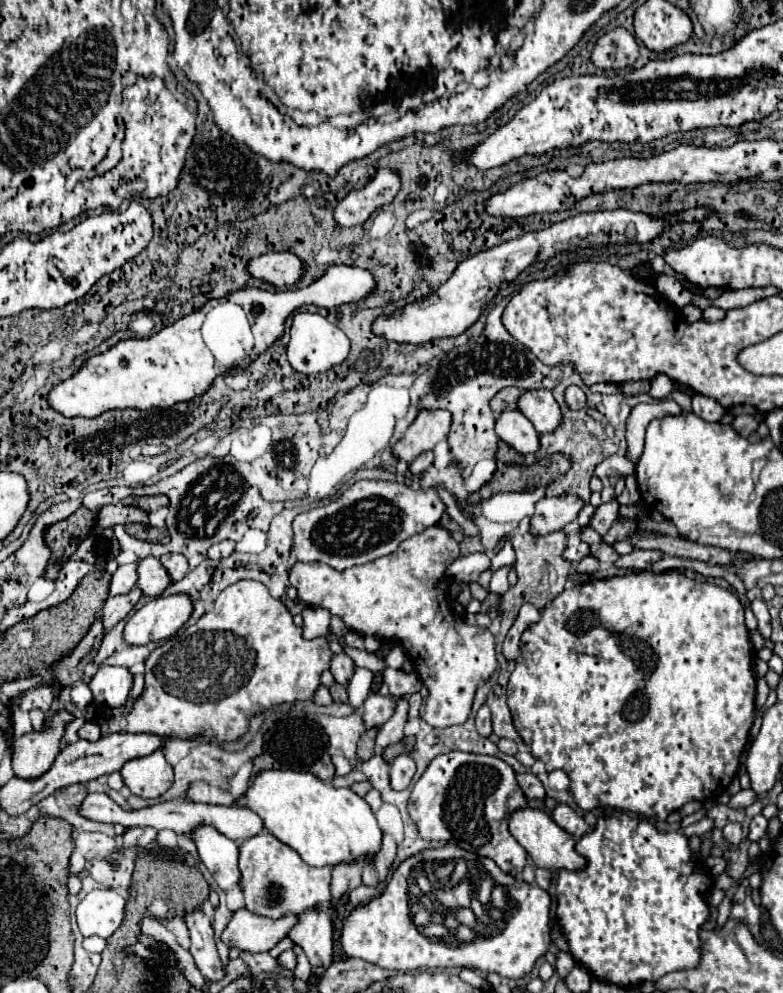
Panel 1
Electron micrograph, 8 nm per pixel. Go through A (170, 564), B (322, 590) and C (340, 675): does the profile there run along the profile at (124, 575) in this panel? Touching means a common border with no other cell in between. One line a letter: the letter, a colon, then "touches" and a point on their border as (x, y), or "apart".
A: apart
B: apart
C: apart

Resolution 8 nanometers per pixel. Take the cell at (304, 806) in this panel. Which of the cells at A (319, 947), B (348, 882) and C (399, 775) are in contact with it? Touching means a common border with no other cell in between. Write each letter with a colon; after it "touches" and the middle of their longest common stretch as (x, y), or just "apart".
A: touches (295, 851)
B: touches (347, 861)
C: apart

